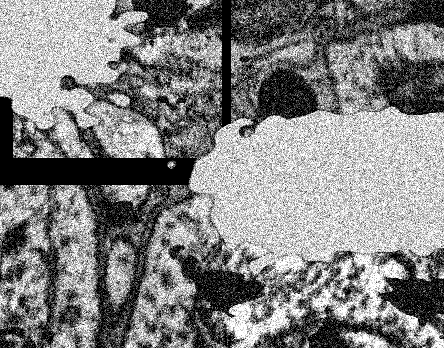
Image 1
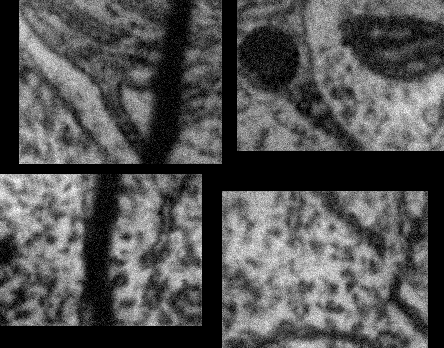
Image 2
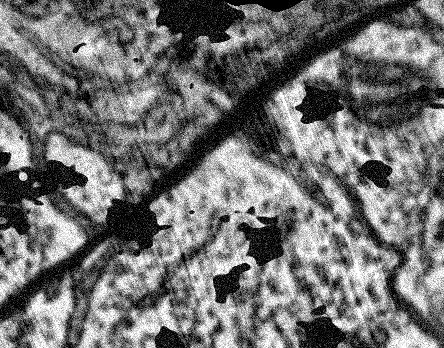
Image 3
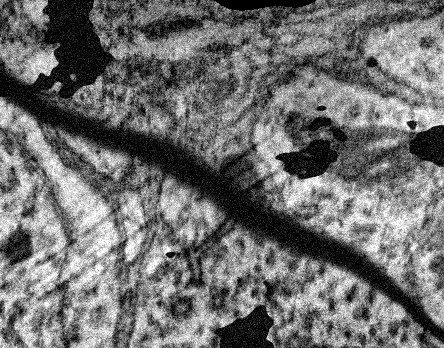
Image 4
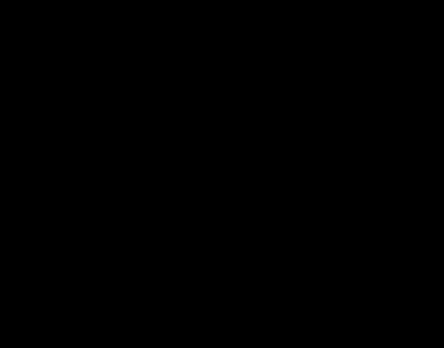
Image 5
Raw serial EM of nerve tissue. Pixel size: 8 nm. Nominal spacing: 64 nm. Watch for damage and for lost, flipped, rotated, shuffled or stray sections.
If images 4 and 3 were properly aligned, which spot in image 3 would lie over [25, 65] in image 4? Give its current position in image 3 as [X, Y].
[63, 34]

